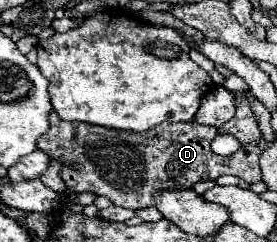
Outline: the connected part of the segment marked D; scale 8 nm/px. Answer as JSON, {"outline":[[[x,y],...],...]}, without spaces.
{"outline":[[[55,113],[49,117],[51,129],[45,139],[41,139],[39,149],[51,159],[61,163],[61,179],[75,191],[91,191],[111,199],[117,207],[127,207],[131,211],[155,207],[155,193],[161,191],[183,191],[193,189],[195,183],[217,179],[221,175],[235,175],[243,181],[259,183],[259,153],[257,145],[245,143],[233,155],[221,157],[211,151],[211,141],[217,137],[217,127],[189,123],[161,123],[149,131],[119,131],[107,127],[97,127],[89,123],[69,123],[59,119]]]}

